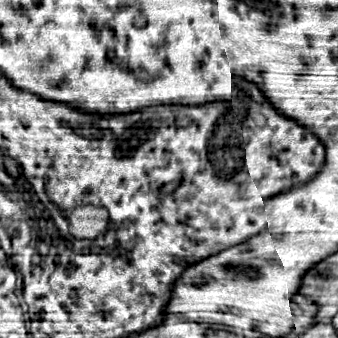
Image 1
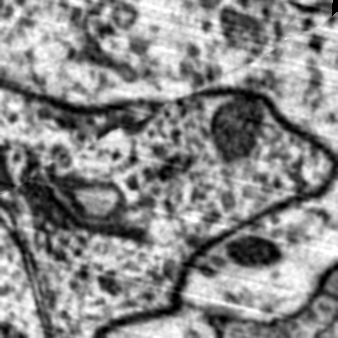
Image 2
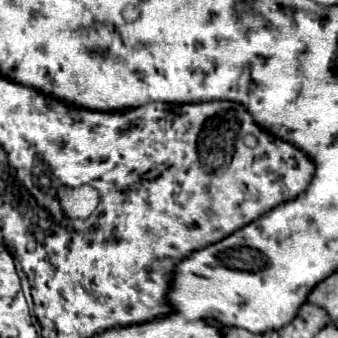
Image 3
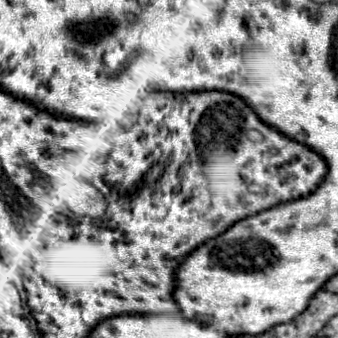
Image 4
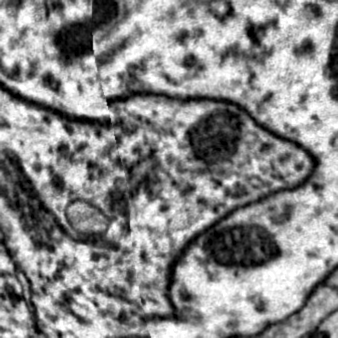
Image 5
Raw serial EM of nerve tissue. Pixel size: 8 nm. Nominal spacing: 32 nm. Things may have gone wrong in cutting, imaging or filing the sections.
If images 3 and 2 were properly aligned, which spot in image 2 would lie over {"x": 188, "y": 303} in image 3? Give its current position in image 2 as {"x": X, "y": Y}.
{"x": 194, "y": 300}

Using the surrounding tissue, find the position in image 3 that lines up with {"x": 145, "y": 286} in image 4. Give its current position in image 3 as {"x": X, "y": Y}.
{"x": 136, "y": 295}

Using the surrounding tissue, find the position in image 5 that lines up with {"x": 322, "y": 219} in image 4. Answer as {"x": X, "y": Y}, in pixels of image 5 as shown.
{"x": 315, "y": 211}

